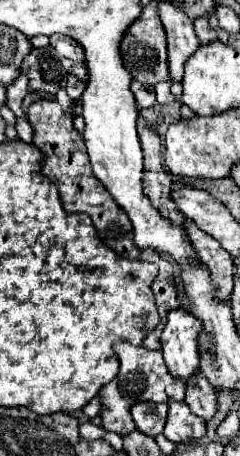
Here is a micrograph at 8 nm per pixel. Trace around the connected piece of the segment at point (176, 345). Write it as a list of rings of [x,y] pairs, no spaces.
[[[170,309],[162,331],[162,355],[174,377],[188,379],[198,367],[200,319],[184,309]]]

